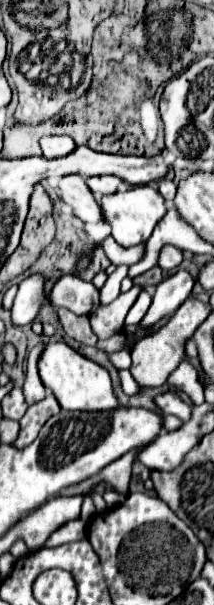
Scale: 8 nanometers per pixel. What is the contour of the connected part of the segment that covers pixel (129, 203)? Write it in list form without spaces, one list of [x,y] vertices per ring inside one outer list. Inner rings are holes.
[[[150,185],[132,187],[128,191],[118,191],[110,197],[100,197],[100,205],[102,205],[102,211],[106,213],[106,221],[112,225],[112,237],[124,247],[146,243],[150,239],[154,227],[166,215],[164,199]]]

